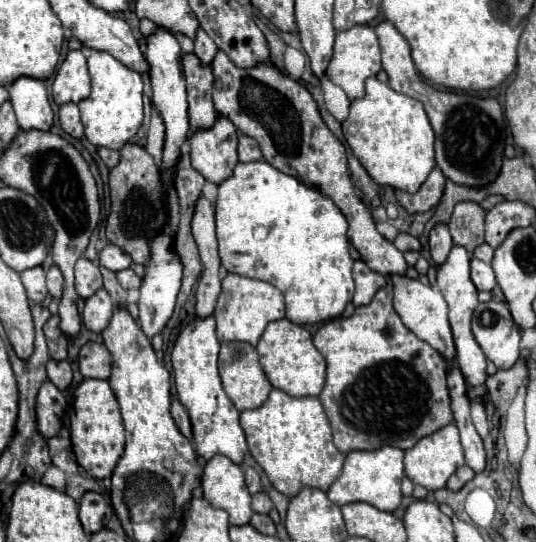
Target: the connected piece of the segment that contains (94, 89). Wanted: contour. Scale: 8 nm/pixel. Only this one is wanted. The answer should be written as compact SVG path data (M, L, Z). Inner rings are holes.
M101 50L91 52L87 66L91 74L91 94L83 102L79 102L85 138L93 146L121 150L129 142L129 138L137 134L143 122L143 78L139 72L127 68L123 62Z

